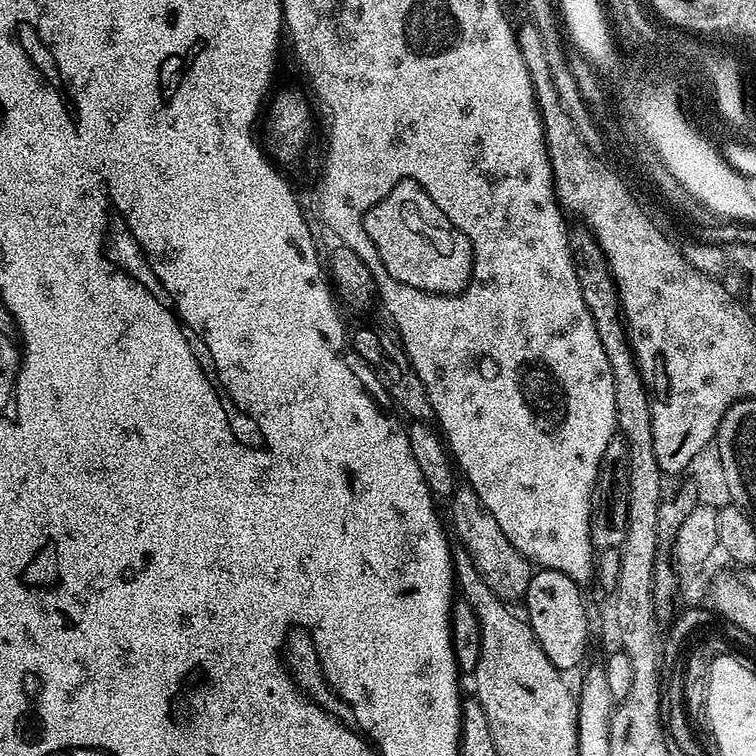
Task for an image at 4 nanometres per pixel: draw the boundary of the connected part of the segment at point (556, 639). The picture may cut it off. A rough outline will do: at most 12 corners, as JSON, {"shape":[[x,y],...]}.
{"shape":[[533,571],[526,619],[564,674],[583,662],[588,612],[566,574]]}

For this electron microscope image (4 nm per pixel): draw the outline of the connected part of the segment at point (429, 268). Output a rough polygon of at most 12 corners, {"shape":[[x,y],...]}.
{"shape":[[416,179],[363,215],[387,273],[459,295],[472,243]]}

